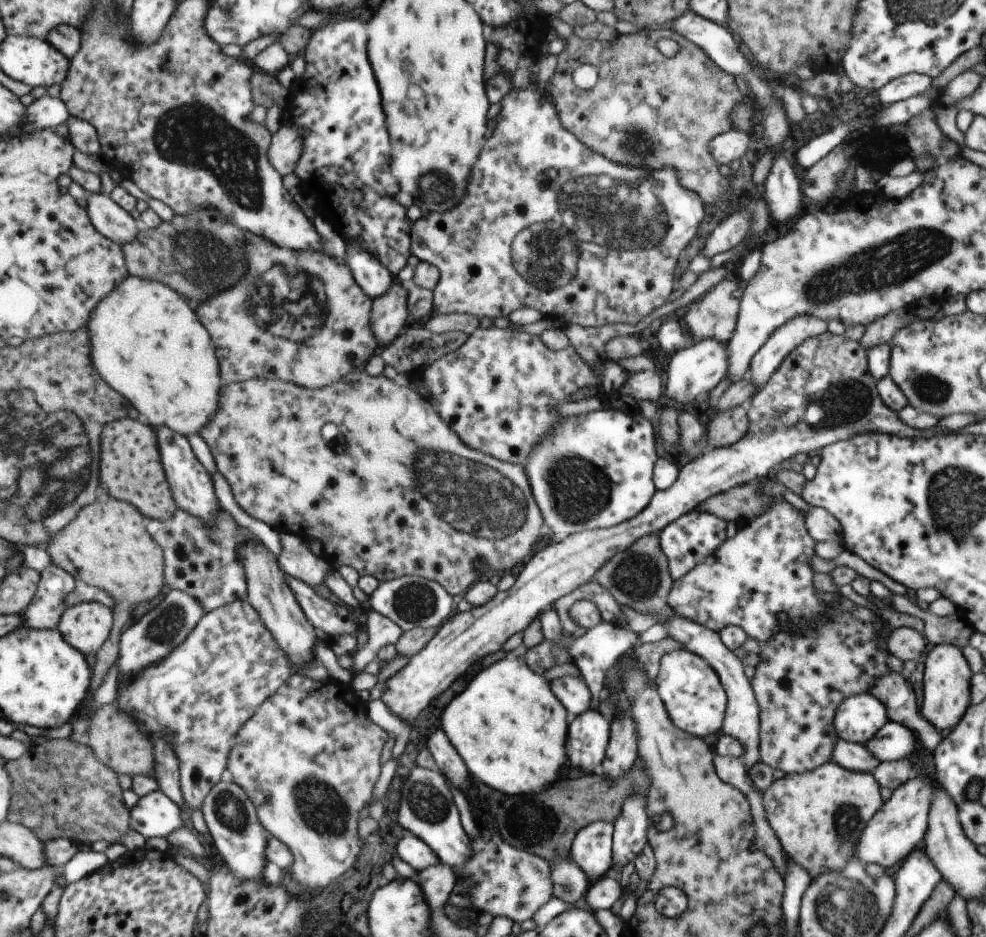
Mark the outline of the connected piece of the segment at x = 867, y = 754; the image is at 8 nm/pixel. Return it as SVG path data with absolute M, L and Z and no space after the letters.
M836 740L831 762L851 772L871 773L879 764L875 756L862 744Z

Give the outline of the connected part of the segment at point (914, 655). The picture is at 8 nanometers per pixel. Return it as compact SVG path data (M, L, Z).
M898 627L891 629L886 648L888 654L901 661L913 661L921 656L926 642L922 633L909 627Z

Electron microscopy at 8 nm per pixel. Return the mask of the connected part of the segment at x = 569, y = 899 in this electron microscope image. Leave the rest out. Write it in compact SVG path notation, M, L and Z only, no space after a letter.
M569 857L551 865L551 882L554 882L554 895L561 902L568 904L569 908L581 900L591 882L587 880L573 860Z

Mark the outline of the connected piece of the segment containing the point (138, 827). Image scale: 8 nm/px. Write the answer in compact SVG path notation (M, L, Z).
M161 789L143 796L132 808L132 828L145 838L168 838L181 828L183 810Z

